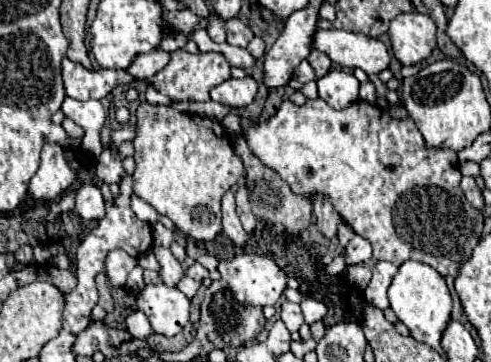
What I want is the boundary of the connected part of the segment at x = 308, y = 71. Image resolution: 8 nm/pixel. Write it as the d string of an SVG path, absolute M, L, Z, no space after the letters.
M304 59L300 65L298 65L298 69L296 69L296 75L294 75L300 83L308 83L308 81L312 81L314 79L314 69L310 67L310 63Z

